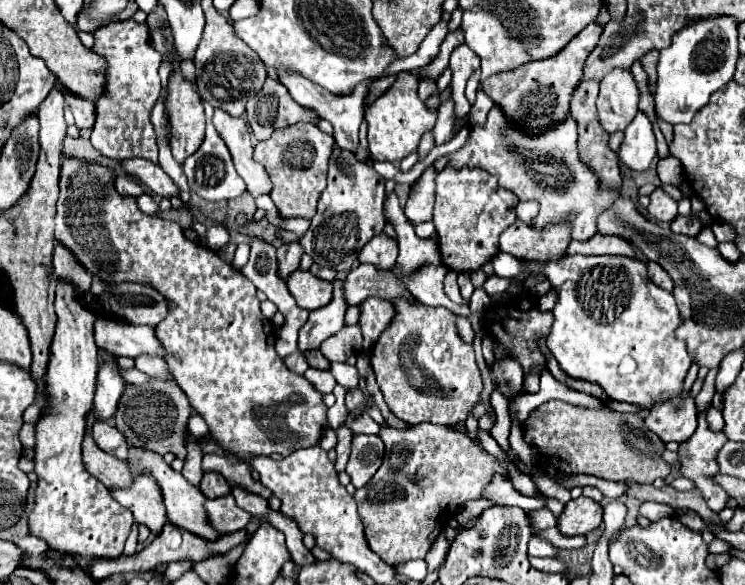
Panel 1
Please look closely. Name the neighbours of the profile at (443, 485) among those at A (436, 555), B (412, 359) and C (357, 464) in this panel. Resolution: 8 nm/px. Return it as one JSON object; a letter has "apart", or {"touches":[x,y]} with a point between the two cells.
{"A":{"touches":[431,545]},"B":{"touches":[431,422]},"C":{"touches":[381,462]}}

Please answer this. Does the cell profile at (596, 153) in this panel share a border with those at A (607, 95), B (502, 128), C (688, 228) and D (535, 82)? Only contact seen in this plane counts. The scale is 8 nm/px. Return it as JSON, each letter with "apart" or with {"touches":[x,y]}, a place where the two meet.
{"A":{"touches":[597,111]},"B":{"touches":[583,160]},"C":"apart","D":{"touches":[570,97]}}

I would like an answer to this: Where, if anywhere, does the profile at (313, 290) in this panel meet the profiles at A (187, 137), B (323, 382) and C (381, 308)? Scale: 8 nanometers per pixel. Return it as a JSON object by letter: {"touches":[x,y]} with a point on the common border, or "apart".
{"A":"apart","B":"apart","C":"apart"}

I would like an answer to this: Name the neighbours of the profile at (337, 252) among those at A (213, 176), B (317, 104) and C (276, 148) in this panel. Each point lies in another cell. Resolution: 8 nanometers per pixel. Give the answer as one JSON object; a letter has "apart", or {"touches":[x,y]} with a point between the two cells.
{"A":"apart","B":{"touches":[344,148]},"C":{"touches":[317,202]}}

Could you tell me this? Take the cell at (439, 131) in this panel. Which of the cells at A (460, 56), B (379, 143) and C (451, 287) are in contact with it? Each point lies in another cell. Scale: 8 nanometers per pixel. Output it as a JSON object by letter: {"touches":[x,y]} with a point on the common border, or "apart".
{"A":{"touches":[454,106]},"B":{"touches":[435,120]},"C":"apart"}

